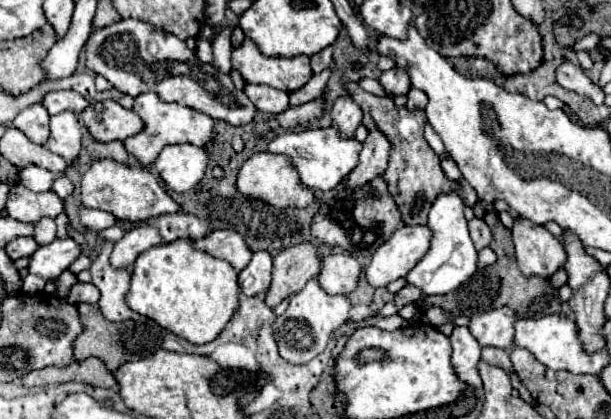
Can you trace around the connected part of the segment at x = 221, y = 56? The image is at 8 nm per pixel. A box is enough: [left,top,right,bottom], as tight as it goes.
[213,29,231,75]

